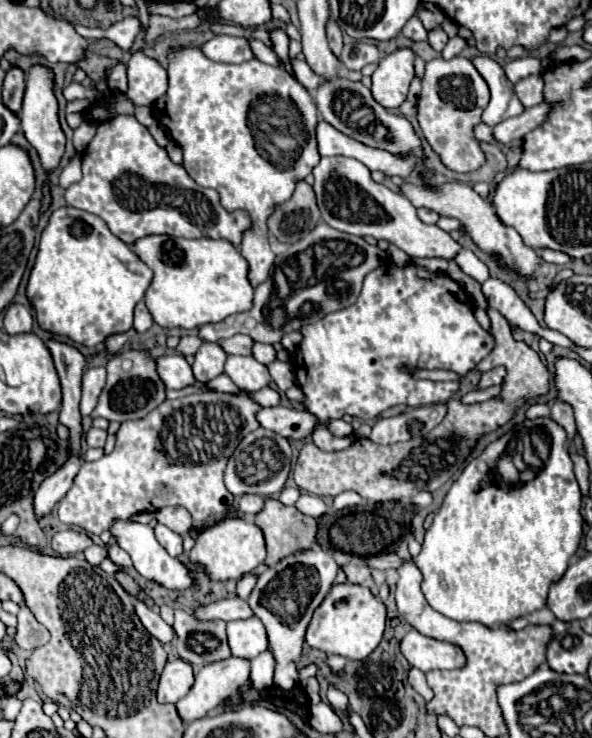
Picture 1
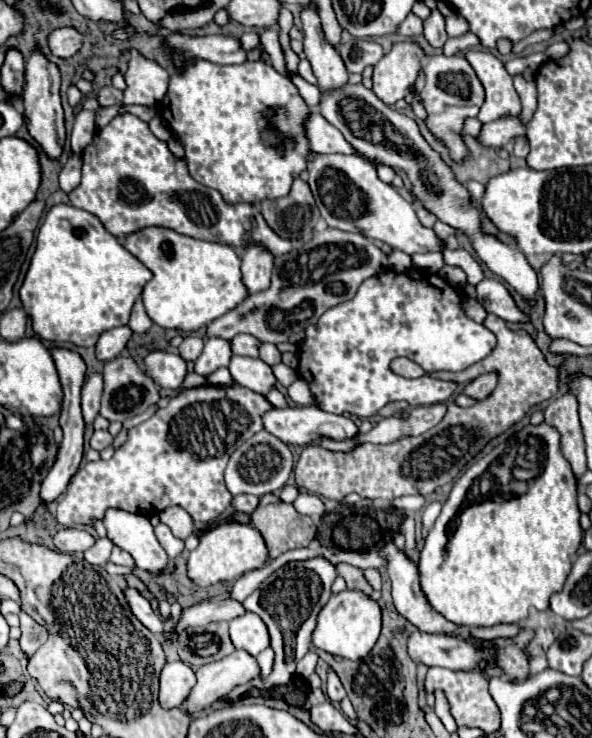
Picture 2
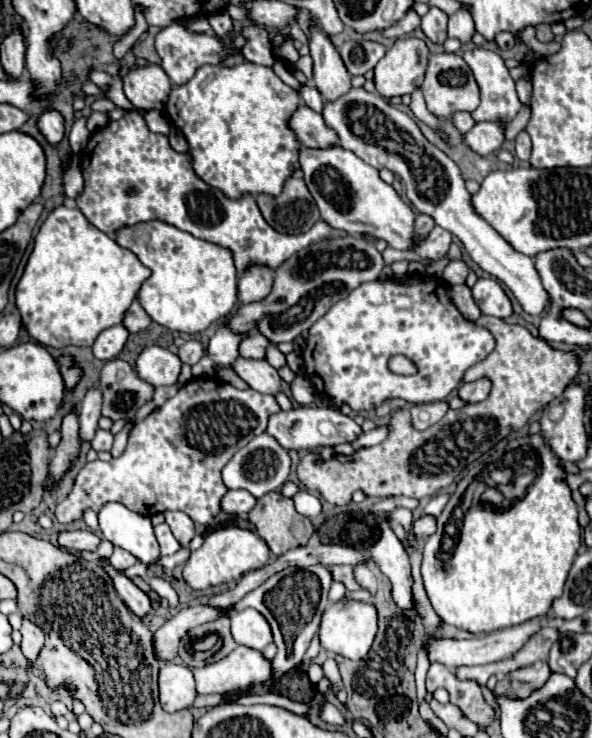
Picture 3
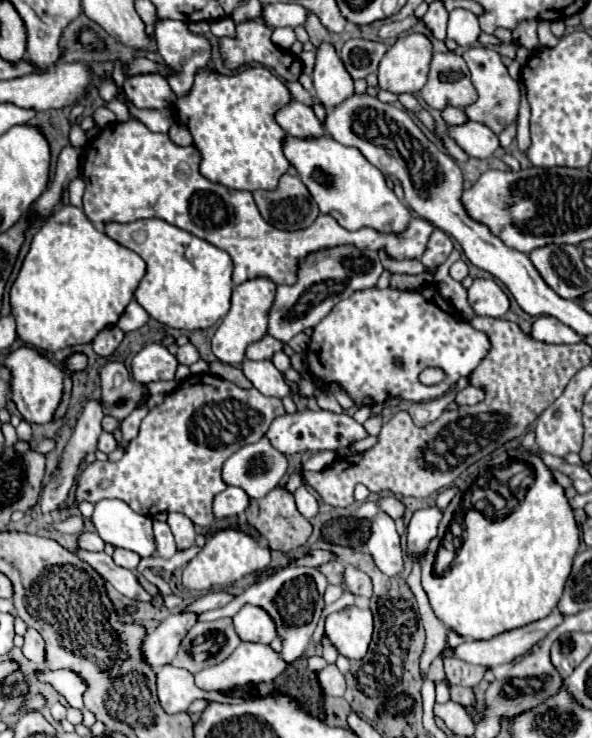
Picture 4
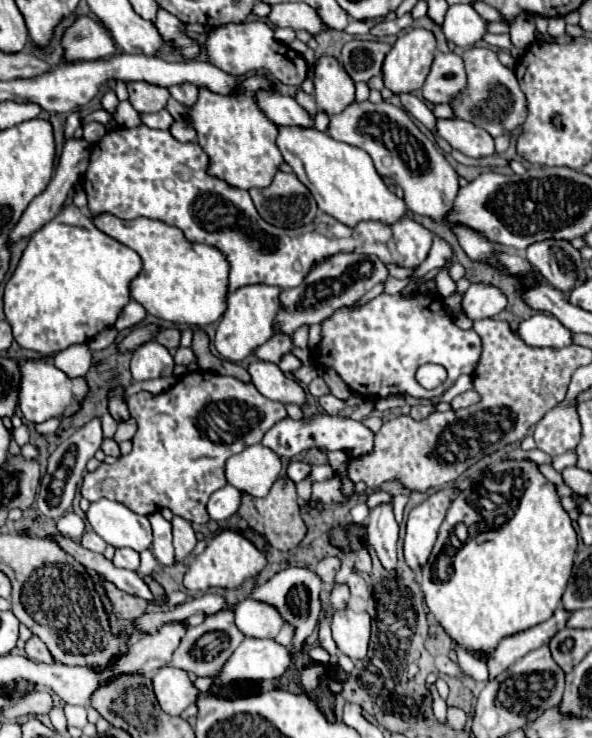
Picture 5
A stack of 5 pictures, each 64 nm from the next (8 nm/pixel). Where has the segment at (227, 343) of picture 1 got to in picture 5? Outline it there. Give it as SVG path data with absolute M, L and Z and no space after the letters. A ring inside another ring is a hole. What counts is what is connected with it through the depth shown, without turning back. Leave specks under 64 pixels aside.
M274 334L268 342L264 342L260 348L256 348L254 356L260 358L260 360L268 360L268 362L278 364L284 354L292 352L292 348L294 348L292 336L288 336L288 334Z

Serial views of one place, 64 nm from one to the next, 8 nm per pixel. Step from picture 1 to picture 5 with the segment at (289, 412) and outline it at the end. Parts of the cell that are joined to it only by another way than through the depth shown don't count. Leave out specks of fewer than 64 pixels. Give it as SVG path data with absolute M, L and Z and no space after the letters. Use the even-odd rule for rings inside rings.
M322 414L322 416L316 416L312 420L284 418L284 420L276 422L264 434L262 444L266 448L270 448L274 454L284 456L284 458L292 458L292 456L296 456L308 448L320 448L320 446L324 446L328 450L344 450L352 458L360 458L360 456L370 454L374 450L374 432L370 428L366 428L362 422L342 418L342 416L330 416L330 414Z

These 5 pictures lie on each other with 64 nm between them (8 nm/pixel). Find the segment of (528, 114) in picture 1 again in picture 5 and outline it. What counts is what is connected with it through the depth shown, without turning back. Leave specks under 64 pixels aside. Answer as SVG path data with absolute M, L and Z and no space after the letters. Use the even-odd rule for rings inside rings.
M448 118L436 120L436 134L444 138L454 150L472 156L472 158L482 158L482 156L492 156L494 154L494 140L484 132L482 128L476 128L474 124L468 124L466 120L458 118Z

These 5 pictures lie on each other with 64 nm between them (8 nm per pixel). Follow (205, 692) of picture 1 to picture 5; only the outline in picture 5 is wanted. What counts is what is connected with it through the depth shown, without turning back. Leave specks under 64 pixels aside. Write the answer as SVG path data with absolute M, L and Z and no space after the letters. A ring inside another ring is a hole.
M244 638L230 660L224 664L224 672L212 680L198 678L196 688L208 692L212 684L228 684L232 680L274 680L290 666L290 648L270 638Z

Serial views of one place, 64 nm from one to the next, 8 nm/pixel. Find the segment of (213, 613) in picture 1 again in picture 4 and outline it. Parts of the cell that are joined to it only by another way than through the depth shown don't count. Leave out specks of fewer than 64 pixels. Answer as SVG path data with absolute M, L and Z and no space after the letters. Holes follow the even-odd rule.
M178 612L164 618L158 624L158 628L142 640L140 646L142 660L150 668L160 668L170 664L176 658L176 650L182 638L194 624L196 624L196 616L192 616L192 612Z

